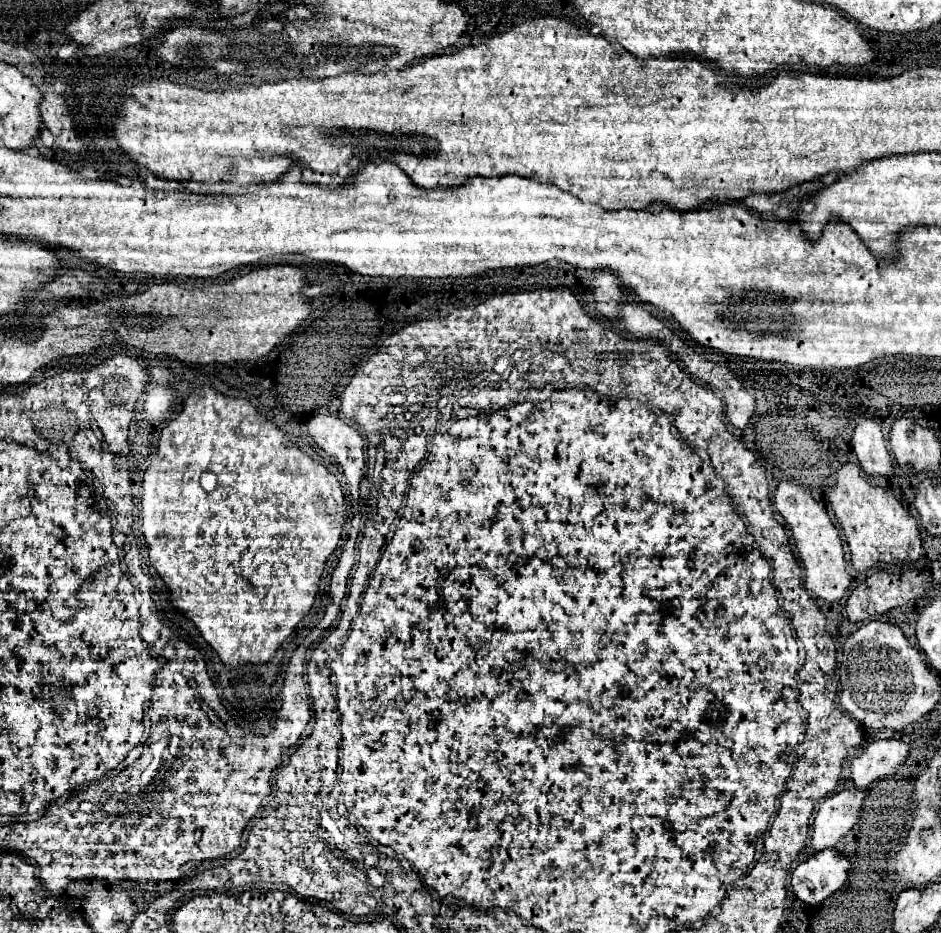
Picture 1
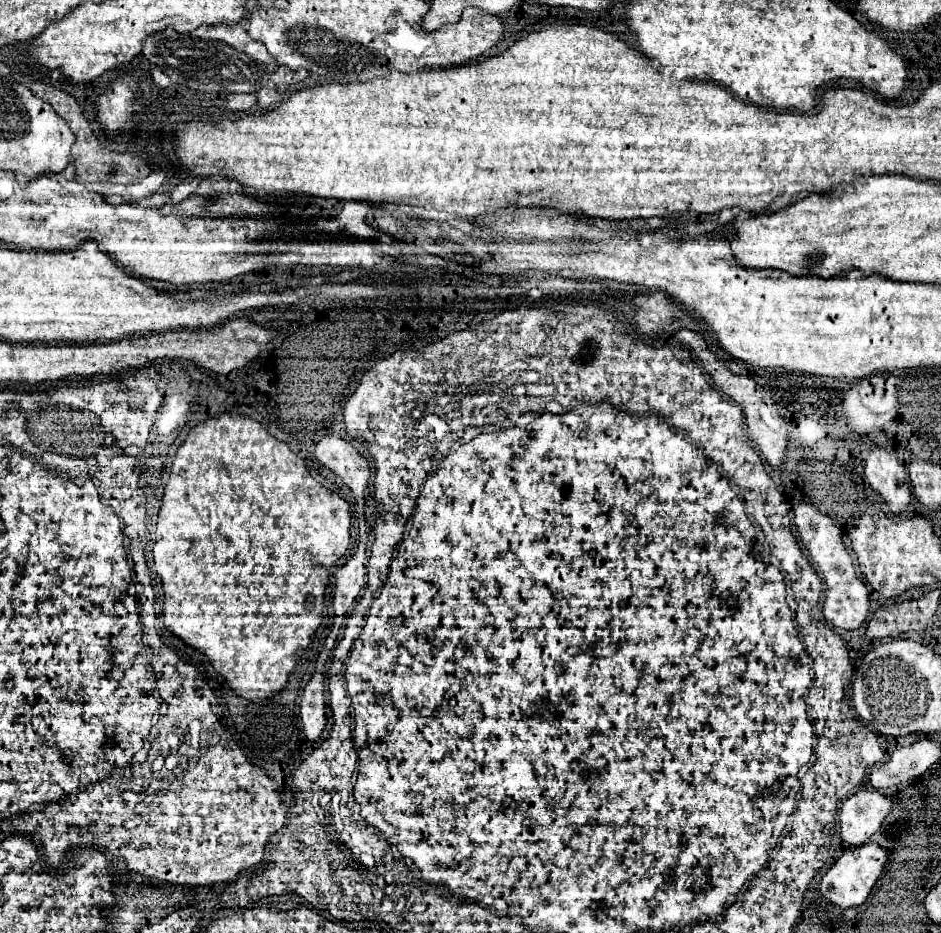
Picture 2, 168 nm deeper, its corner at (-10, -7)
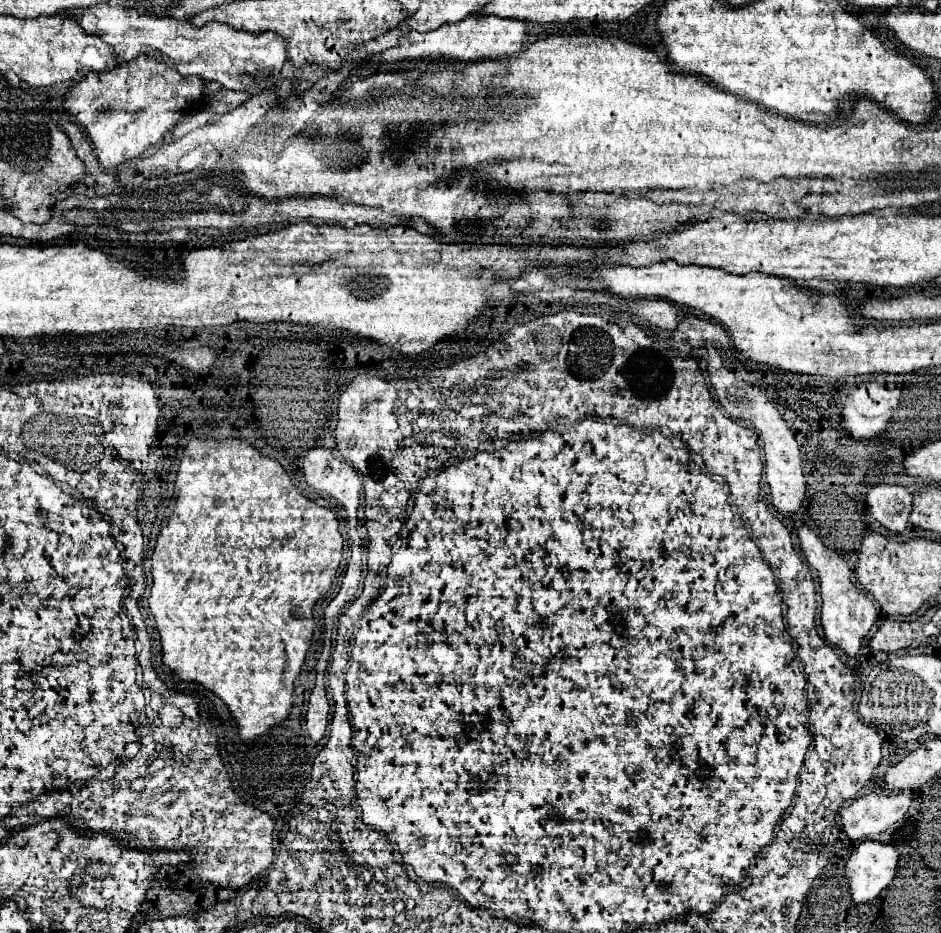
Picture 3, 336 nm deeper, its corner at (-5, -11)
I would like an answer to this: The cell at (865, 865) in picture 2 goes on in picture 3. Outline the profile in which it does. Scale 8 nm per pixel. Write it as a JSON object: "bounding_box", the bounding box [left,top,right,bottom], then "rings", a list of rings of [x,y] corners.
{"bounding_box":[844,841,900,905],"rings":[[[862,841],[844,867],[844,879],[852,903],[858,905],[876,899],[880,891],[890,885],[896,873],[898,857],[900,855],[892,845]]]}

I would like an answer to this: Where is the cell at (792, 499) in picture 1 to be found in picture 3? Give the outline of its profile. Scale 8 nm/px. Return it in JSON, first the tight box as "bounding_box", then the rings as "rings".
{"bounding_box":[798,525,878,655],"rings":[[[802,525],[798,529],[798,539],[800,539],[800,549],[810,563],[810,567],[818,573],[820,581],[820,595],[822,595],[822,609],[820,609],[820,623],[824,629],[824,637],[828,643],[840,647],[848,655],[856,655],[864,637],[872,629],[872,625],[878,621],[878,611],[874,601],[866,599],[864,591],[856,589],[852,583],[852,571],[846,565],[846,559],[842,553],[828,549],[822,539],[808,527]]]}

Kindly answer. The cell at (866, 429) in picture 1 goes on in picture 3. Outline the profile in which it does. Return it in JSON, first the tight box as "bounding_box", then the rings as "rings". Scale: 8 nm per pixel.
{"bounding_box":[866,485,912,533],"rings":[[[870,485],[866,503],[874,519],[892,533],[902,533],[906,529],[908,515],[912,511],[912,493],[904,485]]]}

